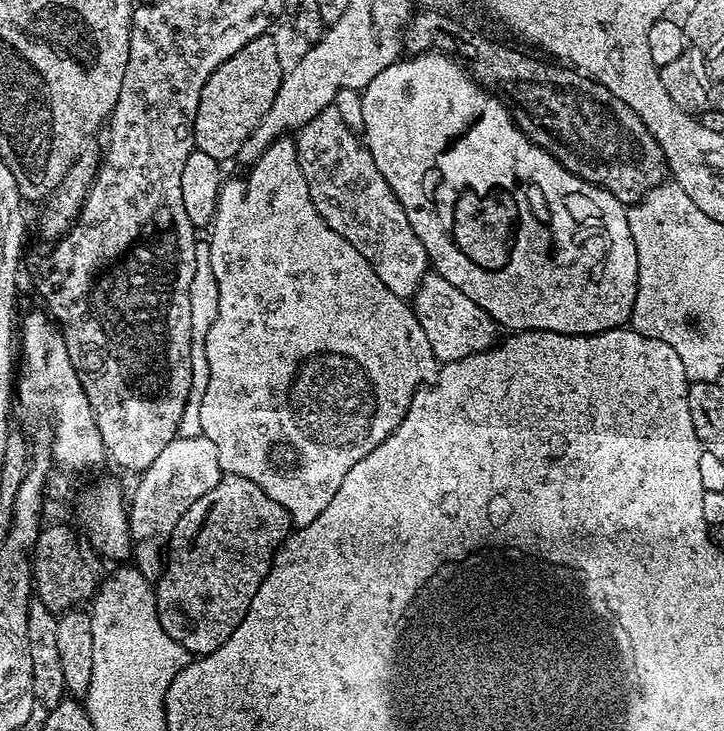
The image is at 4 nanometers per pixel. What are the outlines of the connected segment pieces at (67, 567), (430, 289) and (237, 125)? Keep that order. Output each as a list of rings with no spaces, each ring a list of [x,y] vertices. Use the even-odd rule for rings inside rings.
[[[60,522],[41,527],[38,542],[32,548],[32,582],[35,599],[59,614],[91,601],[98,588],[98,576],[96,580],[75,534],[66,525],[56,523]]]
[[[433,272],[425,275],[410,303],[439,363],[445,364],[472,353],[484,352],[497,339],[498,325],[493,317],[441,275]]]
[[[272,34],[256,36],[246,42],[242,50],[219,64],[202,86],[194,129],[195,147],[212,153],[212,157],[221,162],[227,162],[231,156],[237,157],[244,139],[260,125],[266,110],[270,110],[284,73],[279,65],[278,46]]]

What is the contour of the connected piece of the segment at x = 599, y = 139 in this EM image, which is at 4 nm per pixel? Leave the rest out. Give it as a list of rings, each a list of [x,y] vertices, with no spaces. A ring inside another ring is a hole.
[[[417,11],[402,37],[403,51],[419,54],[435,50],[463,62],[483,88],[506,97],[513,120],[519,118],[520,112],[532,116],[532,120],[548,116],[552,140],[556,140],[556,148],[549,154],[566,170],[605,188],[625,205],[637,204],[647,192],[665,183],[669,175],[668,159],[662,154],[659,139],[622,98],[610,94],[606,86],[571,66],[548,62],[552,64],[545,68],[523,68],[525,57],[509,58],[507,43],[499,44],[480,32],[471,32],[459,22],[440,12]]]

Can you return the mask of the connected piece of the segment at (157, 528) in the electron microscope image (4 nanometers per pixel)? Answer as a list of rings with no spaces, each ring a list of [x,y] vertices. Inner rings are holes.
[[[177,435],[171,440],[150,462],[150,466],[139,473],[136,489],[130,492],[128,504],[128,525],[132,535],[132,555],[134,566],[146,579],[155,582],[160,579],[162,561],[166,556],[168,540],[172,537],[174,526],[190,506],[202,494],[209,492],[214,486],[218,486],[221,478],[220,463],[218,462],[218,450],[214,450],[214,442],[210,442],[205,436],[186,438]]]

